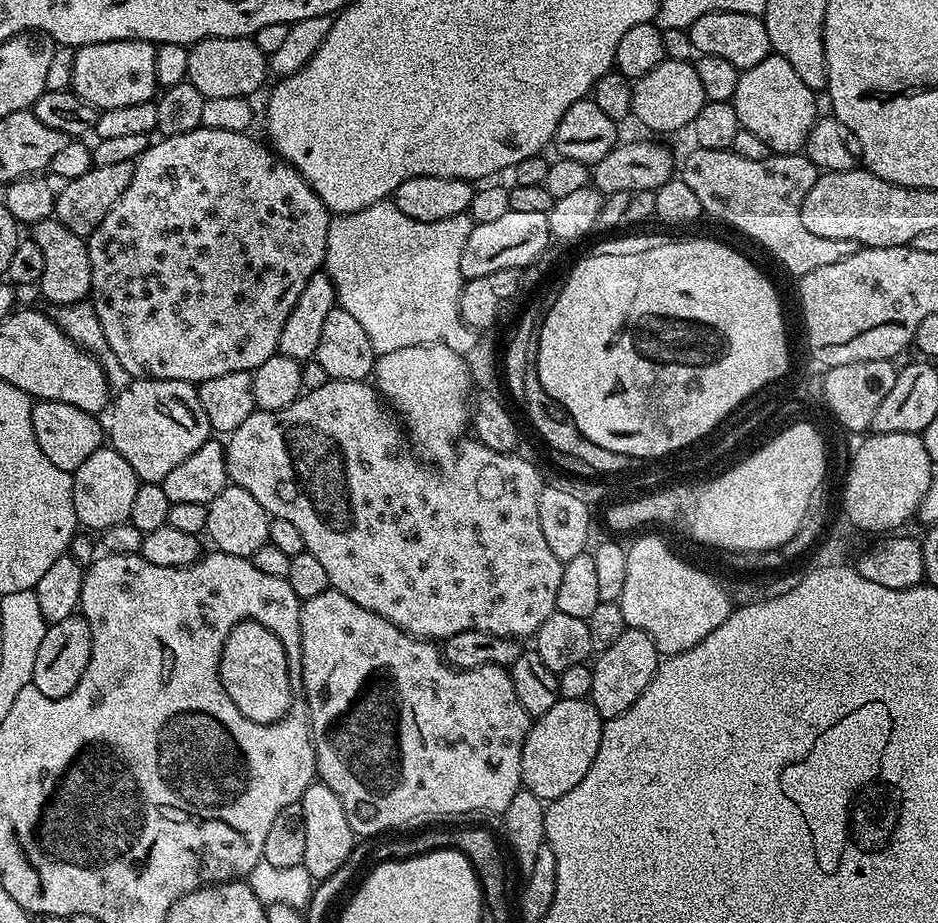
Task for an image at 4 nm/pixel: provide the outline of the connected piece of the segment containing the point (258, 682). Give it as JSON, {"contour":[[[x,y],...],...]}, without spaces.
{"contour":[[[253,620],[236,624],[234,630],[224,637],[224,649],[220,651],[220,681],[230,702],[234,702],[250,722],[262,724],[266,718],[279,717],[282,712],[280,704],[288,706],[293,703],[294,678],[288,672],[288,652],[273,632]]]}

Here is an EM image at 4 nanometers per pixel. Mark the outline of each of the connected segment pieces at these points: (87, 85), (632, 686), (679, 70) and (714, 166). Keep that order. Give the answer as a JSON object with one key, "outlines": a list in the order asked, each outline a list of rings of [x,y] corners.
{"outlines":[[[[115,40],[97,44],[81,44],[75,49],[71,91],[78,94],[90,106],[98,110],[114,106],[134,106],[137,102],[152,100],[157,95],[158,85],[154,78],[154,54],[156,45],[149,40]]],[[[625,627],[622,638],[610,646],[610,650],[599,653],[591,665],[592,670],[592,705],[598,710],[600,719],[612,720],[618,714],[630,710],[634,702],[650,686],[650,682],[656,673],[656,667],[660,665],[662,656],[656,651],[650,634],[646,634],[637,628]]],[[[665,60],[650,74],[632,84],[632,116],[652,132],[680,132],[698,118],[698,110],[706,103],[702,82],[698,79],[695,63]]],[[[693,147],[692,153],[684,160],[682,178],[690,190],[694,190],[698,202],[702,202],[705,213],[740,232],[745,232],[752,240],[757,240],[793,278],[810,274],[821,266],[831,266],[833,262],[842,262],[850,254],[858,254],[861,244],[853,240],[835,240],[818,238],[818,234],[806,230],[802,222],[802,202],[814,186],[818,169],[803,154],[769,154],[766,158],[738,158],[731,150],[706,150]]]]}

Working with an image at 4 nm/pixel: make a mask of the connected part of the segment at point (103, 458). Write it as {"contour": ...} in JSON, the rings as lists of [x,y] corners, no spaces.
{"contour":[[[102,446],[98,450],[94,450],[94,454],[90,454],[90,458],[86,458],[86,462],[82,462],[82,466],[78,466],[78,470],[72,473],[74,510],[77,521],[83,527],[85,524],[86,527],[97,528],[97,530],[125,523],[130,514],[130,505],[134,503],[134,494],[138,494],[138,486],[141,483],[142,481],[134,474],[134,466],[130,466],[130,462],[126,462],[126,458],[122,458],[122,454],[118,454],[110,446]]]}

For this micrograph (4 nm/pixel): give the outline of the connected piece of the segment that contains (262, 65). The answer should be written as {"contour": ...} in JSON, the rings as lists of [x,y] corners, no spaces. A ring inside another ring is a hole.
{"contour":[[[207,36],[188,48],[187,83],[198,90],[205,100],[216,98],[252,98],[270,76],[270,60],[258,50],[255,39],[247,36],[222,38]]]}

